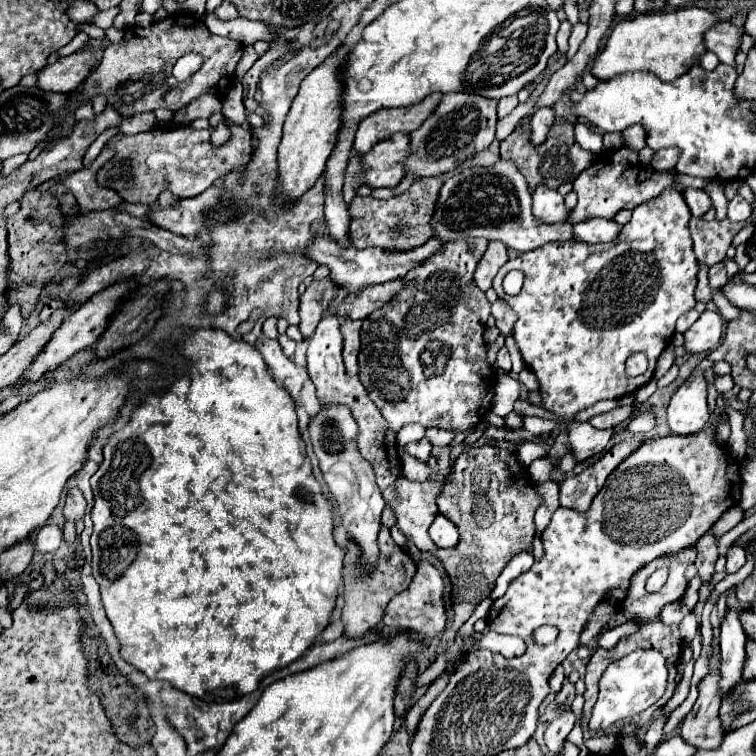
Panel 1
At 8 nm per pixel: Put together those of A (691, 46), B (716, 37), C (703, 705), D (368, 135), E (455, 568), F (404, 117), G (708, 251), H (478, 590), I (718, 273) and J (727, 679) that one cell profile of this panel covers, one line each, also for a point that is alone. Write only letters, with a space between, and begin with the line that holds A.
A
B
C
D F
E H
G
I
J

